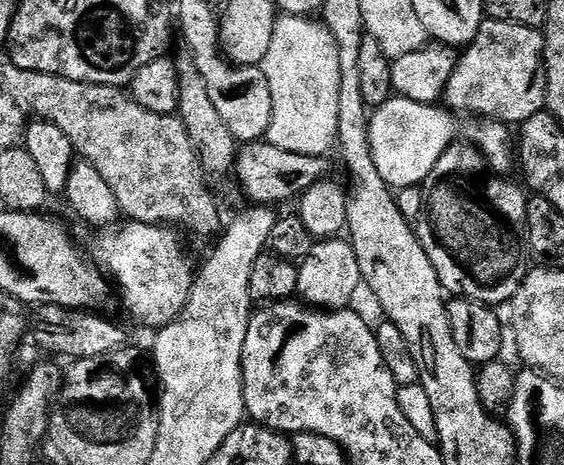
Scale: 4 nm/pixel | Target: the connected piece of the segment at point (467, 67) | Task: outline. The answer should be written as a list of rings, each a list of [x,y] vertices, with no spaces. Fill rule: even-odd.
[[[494,18],[482,22],[475,40],[464,47],[457,59],[443,102],[458,115],[471,114],[506,124],[520,124],[542,113],[546,109],[544,33],[532,26]]]

